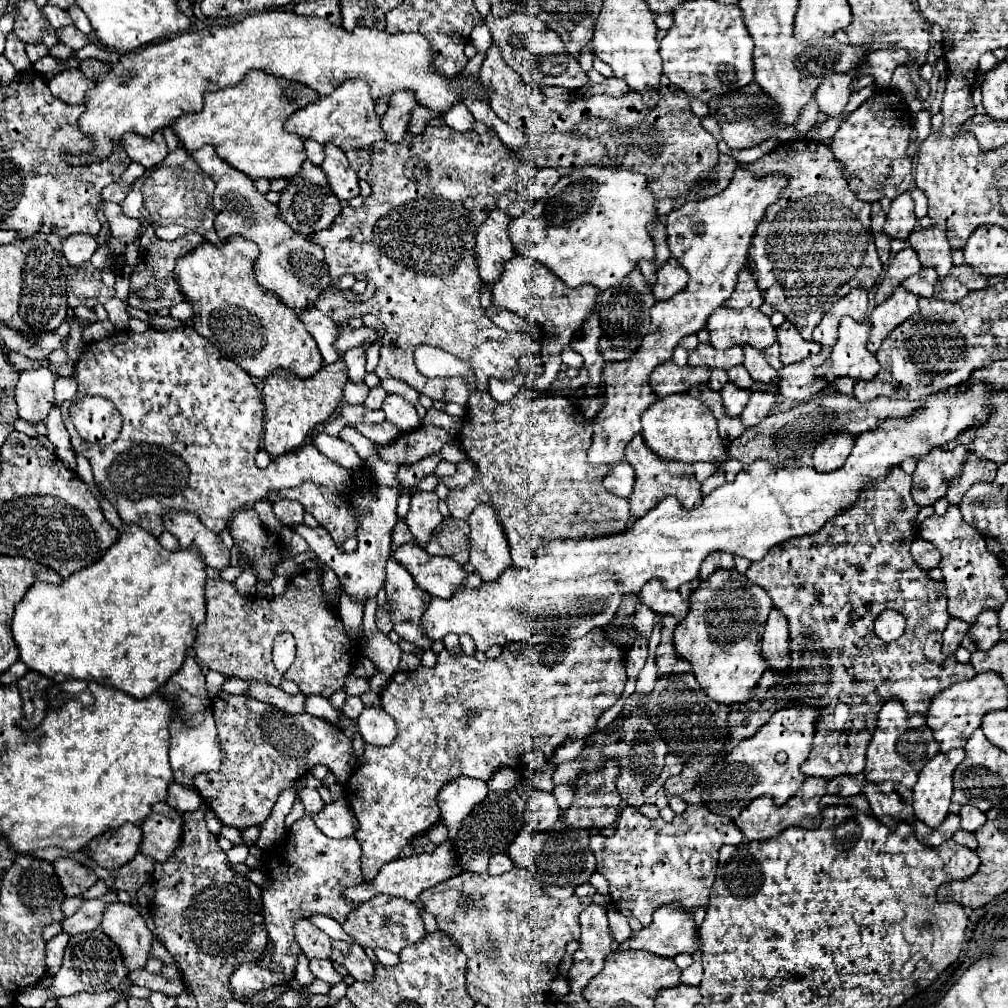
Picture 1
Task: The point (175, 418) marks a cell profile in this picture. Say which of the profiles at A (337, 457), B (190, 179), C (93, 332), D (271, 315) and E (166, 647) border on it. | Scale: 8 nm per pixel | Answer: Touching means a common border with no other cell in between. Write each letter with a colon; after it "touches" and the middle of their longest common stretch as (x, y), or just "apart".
A: touches (329, 458)
B: apart
C: touches (101, 338)
D: touches (223, 353)
E: touches (142, 528)

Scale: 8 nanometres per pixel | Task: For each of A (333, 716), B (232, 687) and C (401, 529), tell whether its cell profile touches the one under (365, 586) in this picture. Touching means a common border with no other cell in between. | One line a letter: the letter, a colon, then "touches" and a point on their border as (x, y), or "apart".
A: apart
B: apart
C: touches (392, 533)

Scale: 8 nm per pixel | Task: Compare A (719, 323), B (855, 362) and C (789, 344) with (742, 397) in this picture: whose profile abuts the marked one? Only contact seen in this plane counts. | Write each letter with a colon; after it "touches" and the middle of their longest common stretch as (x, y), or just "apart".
A: apart
B: apart
C: apart

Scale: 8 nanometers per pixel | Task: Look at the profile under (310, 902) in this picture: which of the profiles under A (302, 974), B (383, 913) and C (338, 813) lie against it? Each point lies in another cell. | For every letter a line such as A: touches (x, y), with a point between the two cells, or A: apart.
A: touches (296, 964)
B: touches (348, 914)
C: touches (325, 834)

